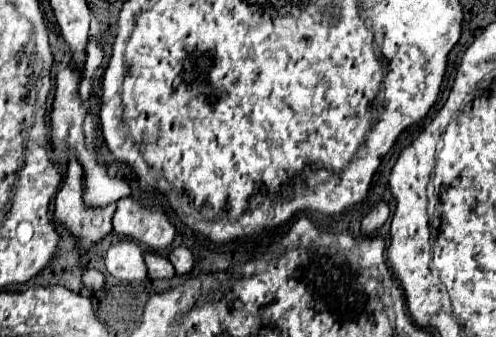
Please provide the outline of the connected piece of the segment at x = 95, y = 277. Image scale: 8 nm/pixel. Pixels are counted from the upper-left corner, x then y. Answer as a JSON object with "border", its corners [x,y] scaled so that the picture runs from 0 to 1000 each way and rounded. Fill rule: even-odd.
{"border":[[[173,795],[169,807],[169,852],[173,858],[190,858],[190,864],[202,864],[202,858],[210,858],[214,852],[214,822],[210,822],[210,810],[190,798],[190,795]]]}

